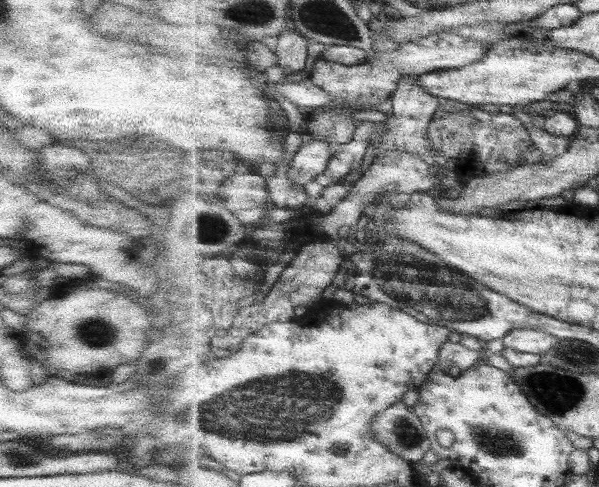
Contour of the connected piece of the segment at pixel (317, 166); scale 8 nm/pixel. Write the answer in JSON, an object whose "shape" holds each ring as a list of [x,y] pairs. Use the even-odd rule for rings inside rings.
{"shape":[[[312,140],[296,154],[291,166],[291,179],[295,184],[306,186],[327,171],[334,156],[331,144],[324,140]]]}

